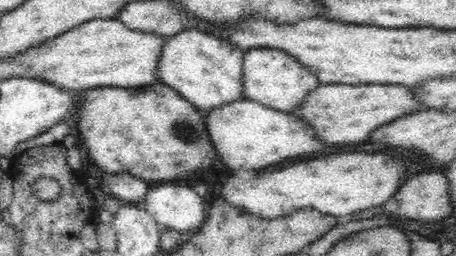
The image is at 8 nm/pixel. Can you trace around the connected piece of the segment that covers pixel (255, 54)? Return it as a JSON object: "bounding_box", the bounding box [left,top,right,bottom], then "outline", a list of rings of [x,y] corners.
{"bounding_box":[242,48,320,113],"outline":[[[252,48],[243,54],[242,63],[242,94],[244,99],[258,102],[274,110],[292,113],[306,95],[320,85],[319,80],[301,62],[290,54],[277,48]]]}

